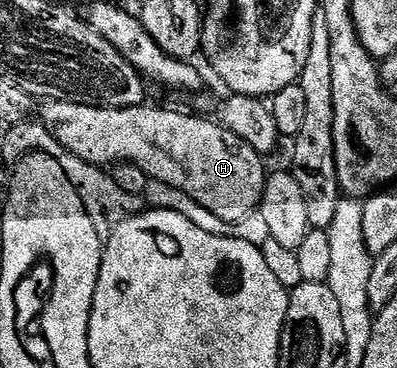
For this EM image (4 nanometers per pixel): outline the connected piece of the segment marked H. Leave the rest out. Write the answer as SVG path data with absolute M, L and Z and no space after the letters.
M50 100L43 105L39 119L44 128L66 148L86 163L99 166L112 166L117 162L137 164L145 171L149 180L166 182L190 194L194 202L206 206L210 214L218 214L222 222L236 224L245 220L261 207L266 171L265 161L242 138L238 138L215 119L203 120L200 116L187 116L184 112L167 112L164 108L95 108L74 102Z

